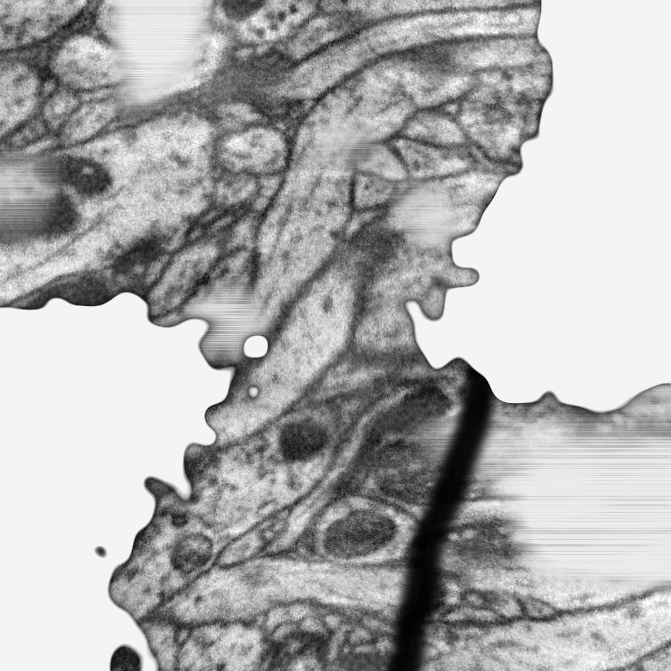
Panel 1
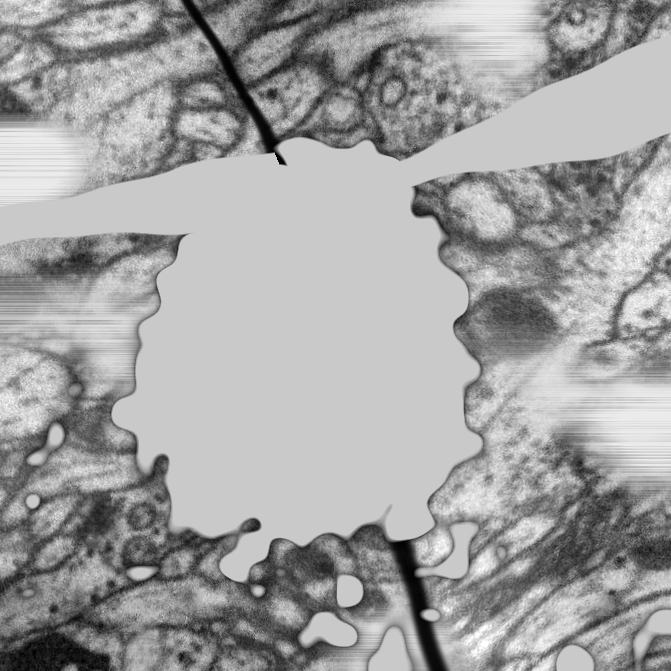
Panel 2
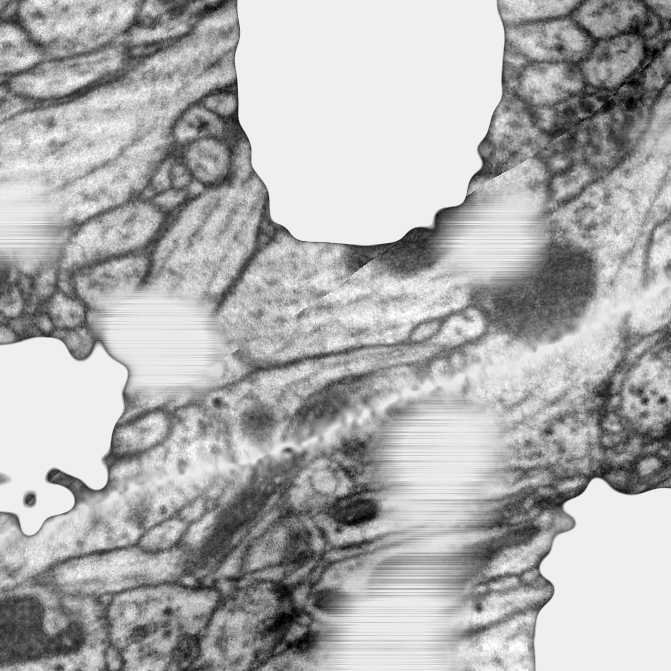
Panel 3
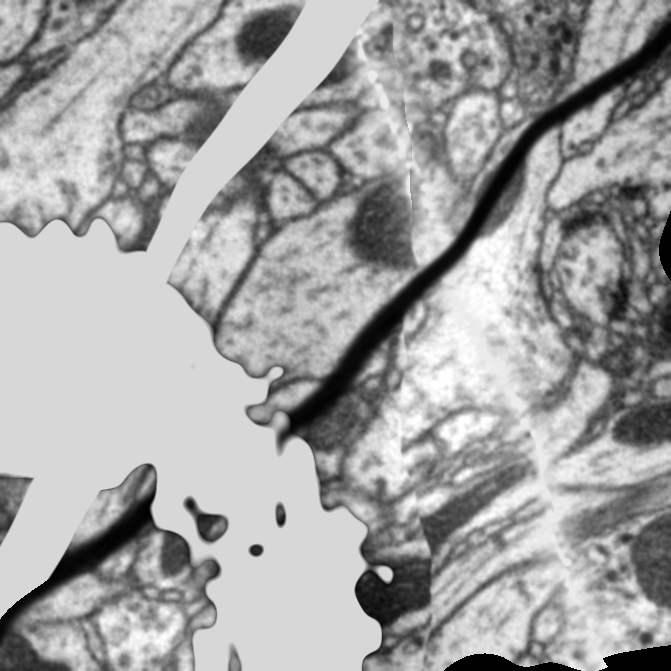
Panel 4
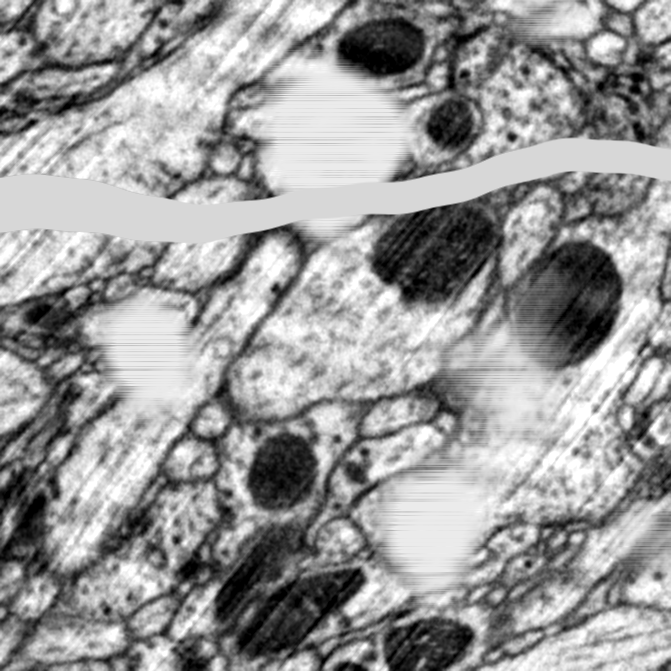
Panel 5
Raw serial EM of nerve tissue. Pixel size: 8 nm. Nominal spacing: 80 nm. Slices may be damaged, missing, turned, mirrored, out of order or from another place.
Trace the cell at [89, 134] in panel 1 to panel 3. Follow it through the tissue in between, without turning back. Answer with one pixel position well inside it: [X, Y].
[5, 110]

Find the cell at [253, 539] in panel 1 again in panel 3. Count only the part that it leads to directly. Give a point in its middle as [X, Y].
[167, 535]

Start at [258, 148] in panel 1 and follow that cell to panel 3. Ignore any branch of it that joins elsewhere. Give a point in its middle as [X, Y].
[211, 161]

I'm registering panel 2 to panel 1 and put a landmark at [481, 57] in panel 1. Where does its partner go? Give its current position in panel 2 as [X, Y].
[385, 29]

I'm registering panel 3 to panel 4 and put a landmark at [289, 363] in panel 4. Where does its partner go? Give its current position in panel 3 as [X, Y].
[290, 346]

